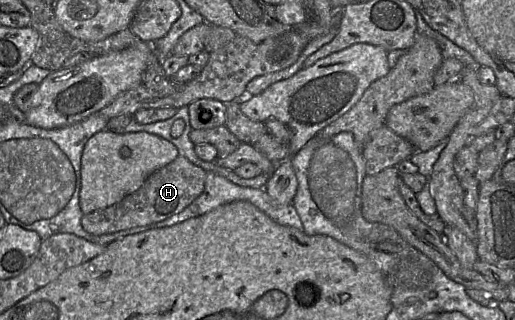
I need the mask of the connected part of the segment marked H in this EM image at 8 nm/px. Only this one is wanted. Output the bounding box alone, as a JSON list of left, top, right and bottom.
[82,155,207,235]

